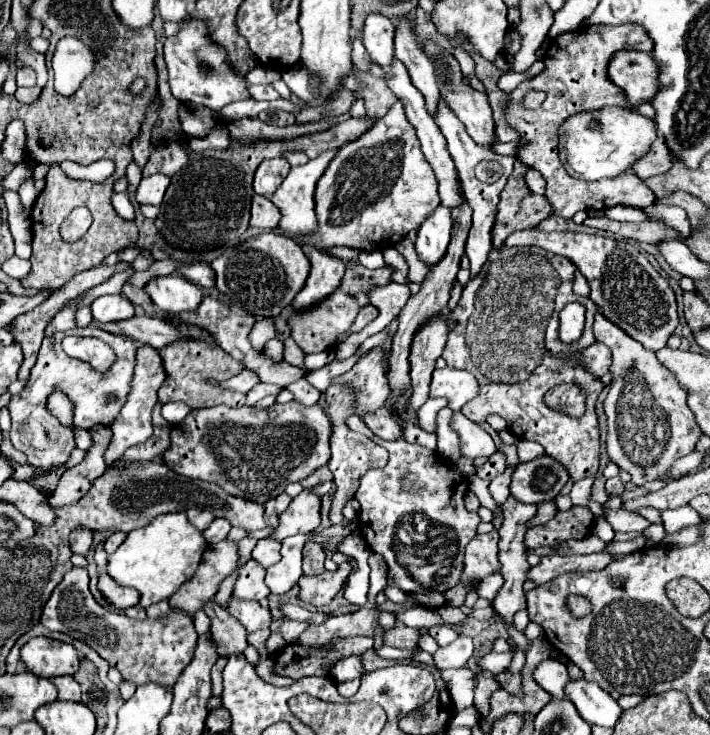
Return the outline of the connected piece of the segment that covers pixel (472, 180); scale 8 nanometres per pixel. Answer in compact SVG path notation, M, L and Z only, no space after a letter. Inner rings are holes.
M439 98L437 102L437 114L435 114L435 122L441 128L443 136L447 138L447 150L451 154L451 158L455 160L457 172L459 172L459 180L461 180L461 190L463 196L467 200L467 204L473 210L473 224L469 230L469 240L467 240L467 248L465 254L471 260L471 276L479 274L481 266L487 260L489 250L493 248L491 244L491 228L495 224L495 214L497 214L497 202L499 202L499 194L507 184L509 174L513 172L513 162L515 158L509 156L501 156L495 154L493 150L487 150L483 146L477 146L471 136L467 134L463 122L459 122L459 118L455 118L453 110L449 110L447 102L443 98Z

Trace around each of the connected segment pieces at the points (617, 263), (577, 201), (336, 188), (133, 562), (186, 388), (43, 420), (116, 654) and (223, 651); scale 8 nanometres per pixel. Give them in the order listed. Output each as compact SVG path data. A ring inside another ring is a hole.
M539 228L517 230L507 238L507 246L539 246L553 254L563 254L585 274L591 286L591 300L599 310L625 330L631 338L641 342L649 350L659 350L667 344L667 338L679 326L675 294L667 280L651 266L641 250L625 240L577 234L577 232L543 232Z
M621 24L621 26L583 26L575 32L567 32L557 36L547 54L545 54L545 70L537 74L535 78L523 82L517 90L511 92L509 106L505 110L507 122L519 130L521 140L525 142L521 154L517 158L529 166L535 168L543 174L547 180L547 192L545 196L549 202L555 206L555 214L561 218L571 218L579 210L603 210L611 208L617 204L623 206L635 206L635 208L645 208L655 202L655 194L645 186L645 182L637 177L633 172L611 178L611 180L599 180L599 182L585 182L585 180L573 180L573 176L567 174L559 160L559 126L577 112L591 112L591 110L601 110L605 106L619 106L631 110L631 104L627 102L623 90L615 86L609 76L607 76L607 66L609 60L613 58L615 52L619 50L643 50L651 52L651 38L647 38L647 30L643 30L637 24ZM531 90L545 92L547 98L545 102L535 108L527 110L523 108L523 96Z
M397 100L389 112L355 142L343 146L329 162L315 188L317 230L299 234L303 246L335 248L349 246L355 250L393 248L411 230L417 230L423 218L439 206L437 178L423 158L415 128L403 114Z
M183 512L161 514L159 518L153 518L145 528L131 530L127 534L117 552L109 556L107 574L121 586L137 588L141 594L141 606L149 608L151 604L171 598L179 586L195 574L195 568L199 566L205 550L207 542L203 532L191 526Z
M175 342L175 346L165 346L161 352L163 366L167 370L167 382L159 390L159 400L167 402L185 402L191 408L209 408L209 406L243 406L245 394L221 386L231 376L243 370L243 364L235 362L219 346L207 346L207 342Z
M95 326L75 328L73 334L77 334L77 336L95 336L95 338L101 338L103 342L107 342L117 354L117 362L113 364L113 370L107 372L107 376L99 376L99 374L93 372L93 368L89 364L81 364L81 360L69 358L61 348L61 340L69 334L67 332L57 332L51 338L45 336L43 346L39 350L37 364L31 370L31 376L29 376L29 382L27 382L25 390L21 394L13 396L11 404L9 404L9 412L11 412L11 420L13 420L9 436L11 436L13 446L17 450L21 450L23 454L27 454L31 466L43 468L43 470L49 472L49 474L43 474L37 480L33 480L31 484L37 486L37 488L49 486L51 492L55 490L55 484L63 474L63 468L55 470L53 466L59 466L59 464L67 462L71 450L75 448L75 440L73 440L73 430L69 426L59 424L59 420L55 416L47 414L47 396L55 388L61 388L73 400L73 404L75 404L75 426L81 426L81 428L93 428L93 426L99 425L111 426L111 422L117 418L121 406L127 400L129 382L131 382L133 370L135 370L135 352L139 348L137 342L127 340L123 336L117 336L117 334L103 332ZM109 394L115 396L115 402L107 400Z
M71 568L65 574L45 602L39 622L49 630L65 632L71 638L89 644L101 658L117 668L125 680L131 680L137 686L145 682L173 686L181 670L192 660L198 638L193 620L185 612L171 610L167 618L159 620L131 620L117 610L99 606L89 592L89 576L85 568Z
M207 602L203 612L211 618L211 636L217 644L219 656L241 654L247 648L247 632L245 628L215 602Z

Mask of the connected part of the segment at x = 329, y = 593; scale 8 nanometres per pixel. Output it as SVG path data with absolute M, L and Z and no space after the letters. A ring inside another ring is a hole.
M351 562L339 564L335 572L323 572L317 576L301 576L299 586L299 598L314 607L321 607L330 604L333 598L342 589L345 578L351 572Z

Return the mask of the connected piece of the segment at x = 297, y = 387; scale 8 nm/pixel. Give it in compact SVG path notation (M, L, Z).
M301 378L299 382L293 382L287 390L293 392L295 400L301 402L303 406L313 406L313 404L317 404L317 400L319 400L319 396L321 396L321 392L319 392L317 388L313 388L305 378Z

